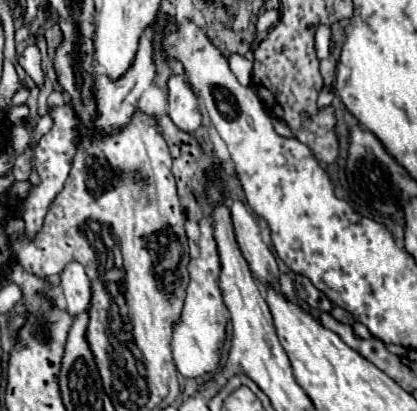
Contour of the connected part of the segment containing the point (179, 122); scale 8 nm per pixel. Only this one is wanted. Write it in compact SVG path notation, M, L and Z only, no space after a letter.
M172 74L168 78L168 116L182 130L192 134L202 124L202 114L198 110L198 98L194 96L184 74Z

